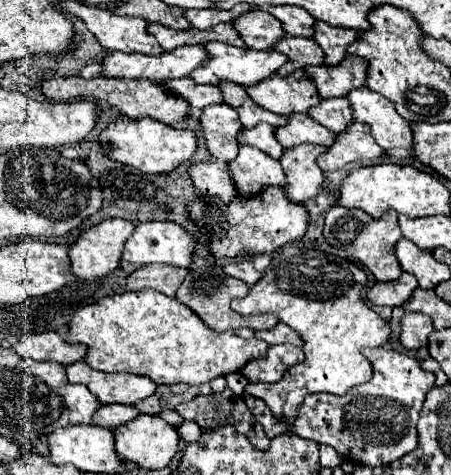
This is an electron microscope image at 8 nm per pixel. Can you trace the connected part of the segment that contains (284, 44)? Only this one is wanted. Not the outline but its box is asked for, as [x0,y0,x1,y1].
[273,35,325,75]

